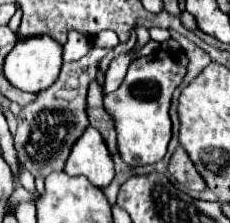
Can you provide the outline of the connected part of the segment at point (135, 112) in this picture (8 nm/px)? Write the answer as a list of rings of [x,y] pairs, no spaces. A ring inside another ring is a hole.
[[[155,51],[147,57],[131,61],[119,89],[103,97],[105,111],[115,121],[119,155],[127,165],[153,165],[165,157],[171,139],[171,95],[183,77],[185,67],[177,65],[171,53]]]

